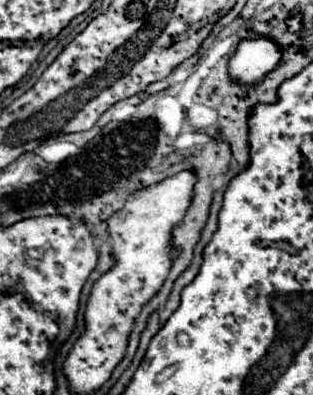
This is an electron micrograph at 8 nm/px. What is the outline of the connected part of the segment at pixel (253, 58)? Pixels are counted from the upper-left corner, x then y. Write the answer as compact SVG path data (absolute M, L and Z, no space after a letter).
M265 36L253 40L241 40L235 54L229 58L229 76L241 86L255 86L255 74L261 78L277 66L279 50L277 42Z

